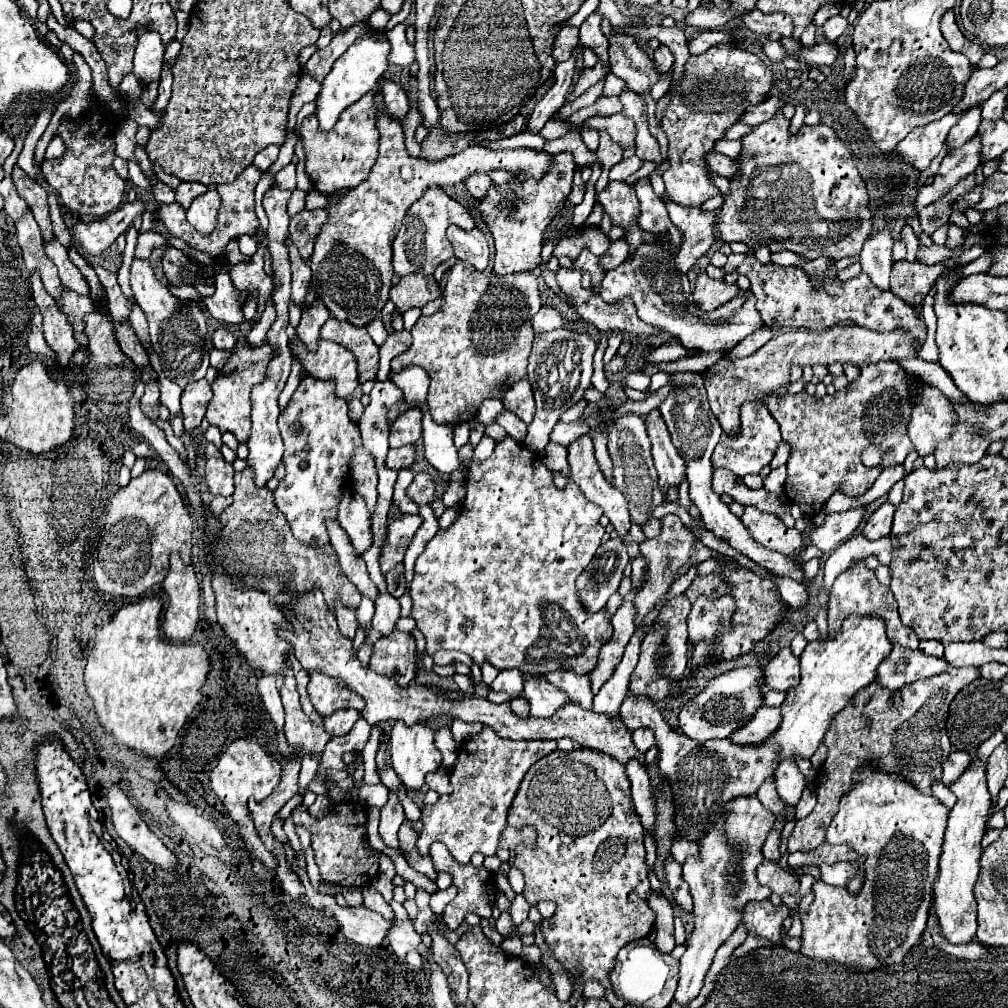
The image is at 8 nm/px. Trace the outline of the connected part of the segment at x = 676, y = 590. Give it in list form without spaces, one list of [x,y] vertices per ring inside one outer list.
[[[694,564],[689,569],[689,573],[687,575],[683,575],[683,577],[679,577],[673,585],[671,585],[671,589],[669,589],[669,593],[665,593],[665,601],[669,601],[669,597],[677,597],[677,595],[681,595],[681,593],[685,593],[685,589],[691,585],[691,581],[693,581],[697,576],[696,567],[698,564]]]

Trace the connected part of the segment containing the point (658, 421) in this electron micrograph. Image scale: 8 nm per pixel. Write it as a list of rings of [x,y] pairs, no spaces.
[[[653,409],[647,415],[645,423],[647,423],[649,439],[651,439],[651,453],[653,453],[655,469],[659,473],[659,487],[663,493],[667,493],[671,485],[677,487],[685,479],[685,461],[681,453],[675,449],[675,445],[671,443],[669,431],[665,427],[665,421],[659,409]]]

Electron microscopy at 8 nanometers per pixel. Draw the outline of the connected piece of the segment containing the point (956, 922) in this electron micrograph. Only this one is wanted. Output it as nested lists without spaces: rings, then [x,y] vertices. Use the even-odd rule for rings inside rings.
[[[977,749],[971,755],[969,769],[949,787],[957,803],[949,811],[947,831],[943,841],[943,853],[939,861],[939,875],[935,881],[935,911],[939,915],[939,925],[947,941],[951,943],[969,943],[975,939],[977,929],[977,903],[973,895],[973,885],[979,873],[979,857],[981,857],[981,837],[985,835],[985,821],[989,817],[991,797],[985,785],[985,765],[987,759],[979,759]]]

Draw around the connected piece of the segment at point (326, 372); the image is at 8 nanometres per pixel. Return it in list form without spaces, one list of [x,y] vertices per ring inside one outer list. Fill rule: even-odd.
[[[319,337],[317,351],[307,351],[303,341],[293,339],[289,343],[291,355],[301,359],[301,365],[307,375],[321,381],[335,381],[335,395],[347,399],[357,385],[357,361],[355,357],[335,341],[325,341]],[[305,359],[305,361],[303,361]]]

